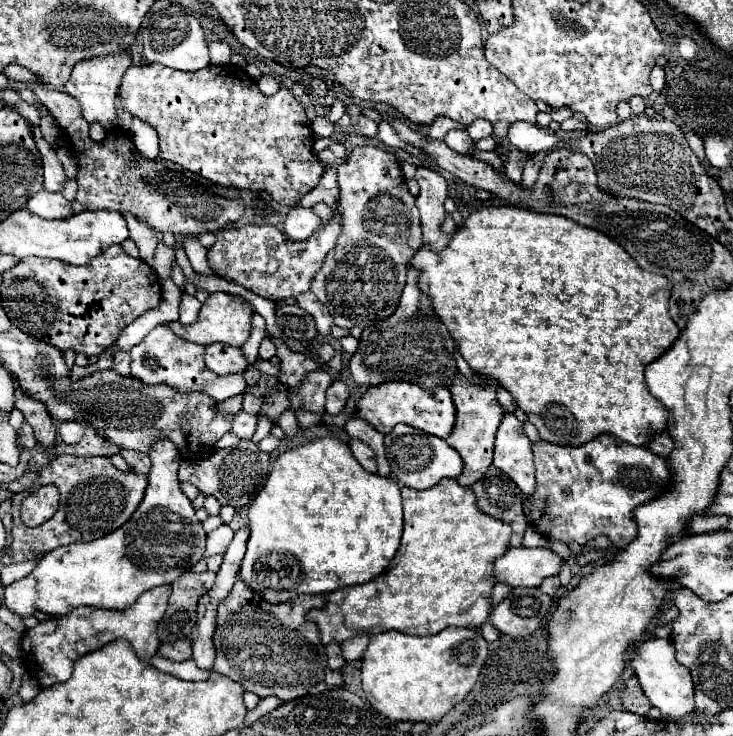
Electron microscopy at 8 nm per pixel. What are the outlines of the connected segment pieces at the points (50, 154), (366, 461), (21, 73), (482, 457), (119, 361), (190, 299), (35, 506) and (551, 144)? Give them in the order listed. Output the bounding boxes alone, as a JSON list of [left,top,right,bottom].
[[30,126,66,192],[348,438,376,472],[4,64,40,84],[446,374,504,488],[114,352,130,376],[180,294,202,324],[22,488,60,526],[508,122,560,156]]

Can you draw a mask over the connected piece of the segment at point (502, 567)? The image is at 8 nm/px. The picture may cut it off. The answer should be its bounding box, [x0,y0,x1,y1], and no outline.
[494,548,560,586]

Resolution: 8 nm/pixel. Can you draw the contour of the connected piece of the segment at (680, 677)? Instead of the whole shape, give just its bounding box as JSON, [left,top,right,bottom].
[632,638,694,720]

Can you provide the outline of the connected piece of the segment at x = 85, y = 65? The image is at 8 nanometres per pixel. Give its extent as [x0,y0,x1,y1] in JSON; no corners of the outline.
[66,50,132,130]

